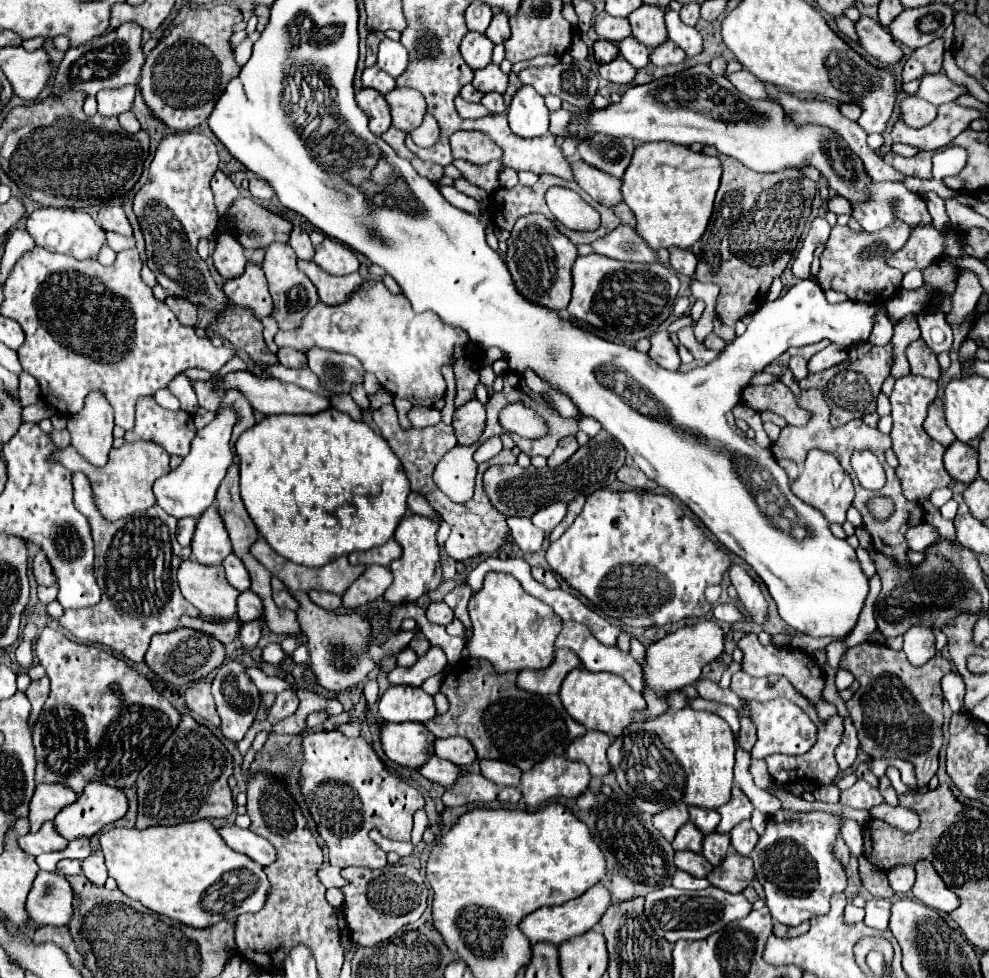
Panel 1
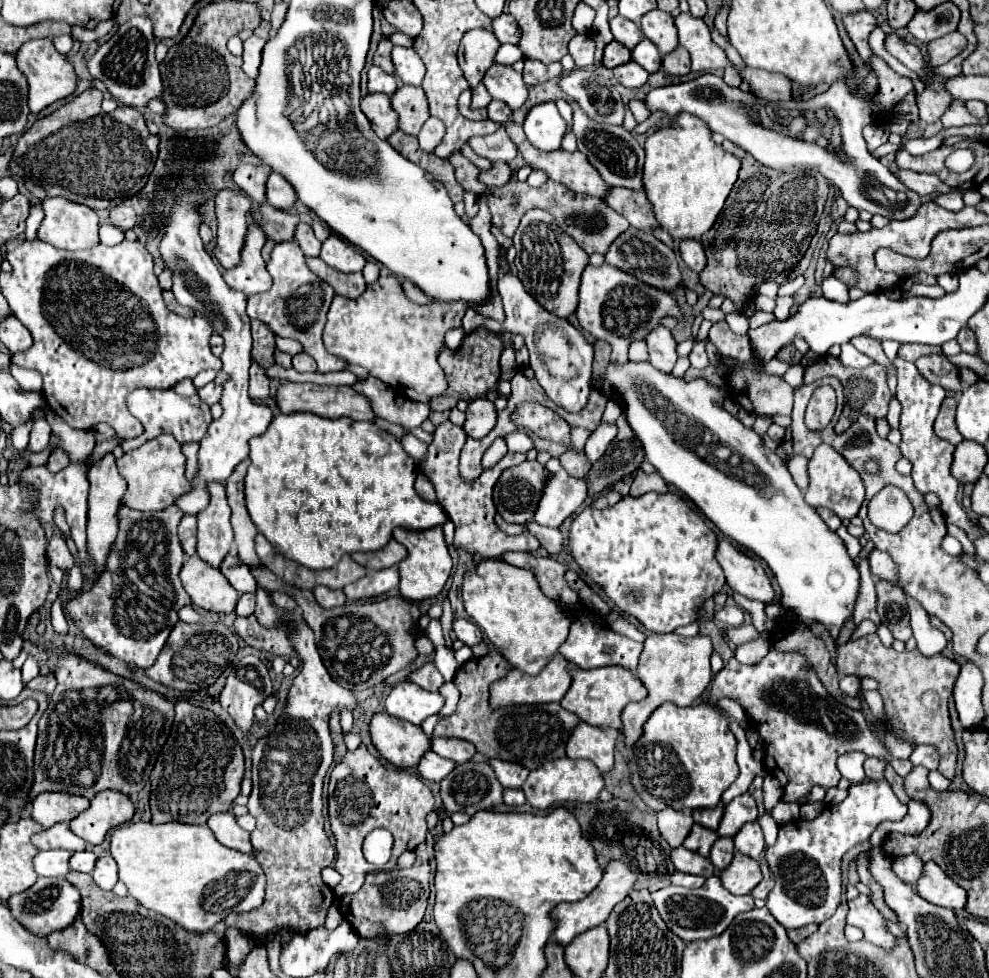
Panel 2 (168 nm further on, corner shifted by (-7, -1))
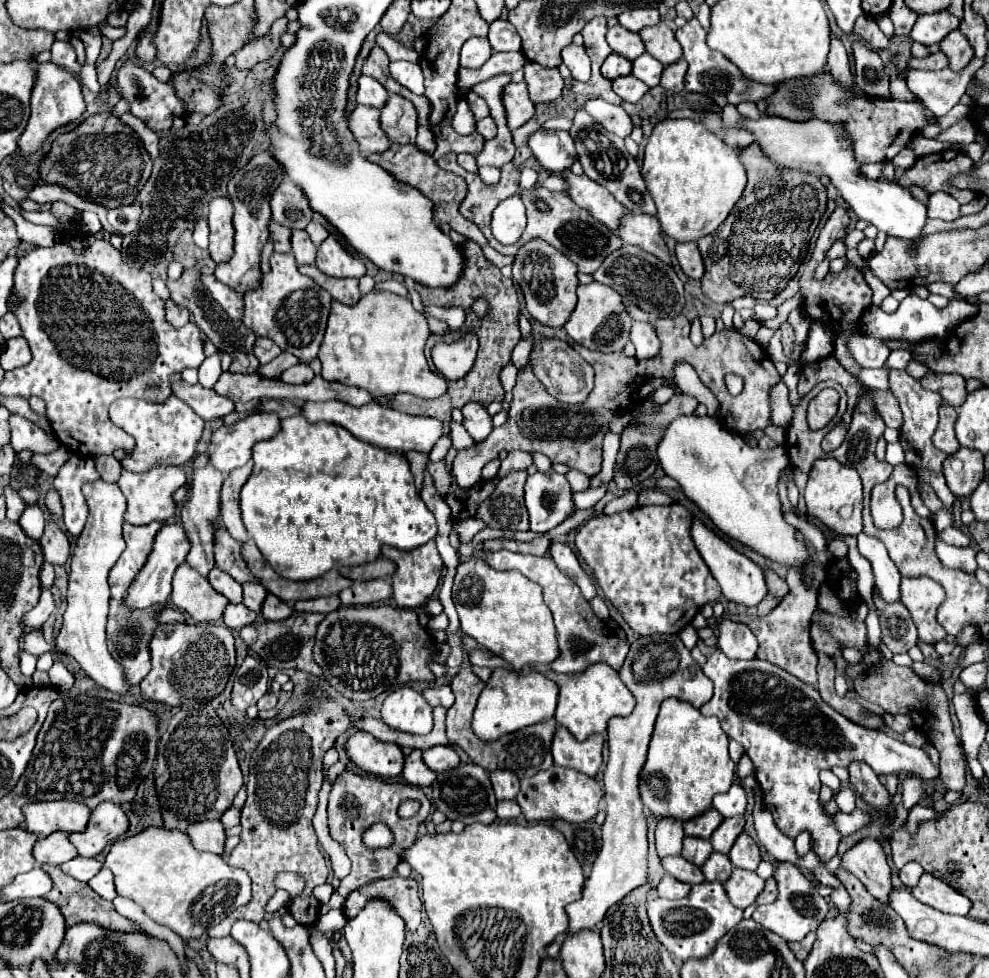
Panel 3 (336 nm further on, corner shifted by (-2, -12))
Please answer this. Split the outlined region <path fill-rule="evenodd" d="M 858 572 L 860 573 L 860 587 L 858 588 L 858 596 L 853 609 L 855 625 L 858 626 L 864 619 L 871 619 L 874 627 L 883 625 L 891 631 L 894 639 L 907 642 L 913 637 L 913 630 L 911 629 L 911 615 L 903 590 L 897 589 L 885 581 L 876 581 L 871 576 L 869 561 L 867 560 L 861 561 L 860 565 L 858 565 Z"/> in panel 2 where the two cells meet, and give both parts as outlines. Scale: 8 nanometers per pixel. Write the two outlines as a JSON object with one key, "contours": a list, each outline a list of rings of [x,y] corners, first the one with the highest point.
{"contours":[[[[861,561],[858,572],[860,573],[860,587],[853,609],[855,625],[858,626],[864,619],[871,619],[874,627],[881,626],[881,619],[877,612],[876,580],[871,576],[869,561]]],[[[877,580],[875,591],[877,593],[877,612],[881,624],[891,631],[894,639],[907,642],[913,637],[913,630],[903,590],[897,589],[885,581]]]]}

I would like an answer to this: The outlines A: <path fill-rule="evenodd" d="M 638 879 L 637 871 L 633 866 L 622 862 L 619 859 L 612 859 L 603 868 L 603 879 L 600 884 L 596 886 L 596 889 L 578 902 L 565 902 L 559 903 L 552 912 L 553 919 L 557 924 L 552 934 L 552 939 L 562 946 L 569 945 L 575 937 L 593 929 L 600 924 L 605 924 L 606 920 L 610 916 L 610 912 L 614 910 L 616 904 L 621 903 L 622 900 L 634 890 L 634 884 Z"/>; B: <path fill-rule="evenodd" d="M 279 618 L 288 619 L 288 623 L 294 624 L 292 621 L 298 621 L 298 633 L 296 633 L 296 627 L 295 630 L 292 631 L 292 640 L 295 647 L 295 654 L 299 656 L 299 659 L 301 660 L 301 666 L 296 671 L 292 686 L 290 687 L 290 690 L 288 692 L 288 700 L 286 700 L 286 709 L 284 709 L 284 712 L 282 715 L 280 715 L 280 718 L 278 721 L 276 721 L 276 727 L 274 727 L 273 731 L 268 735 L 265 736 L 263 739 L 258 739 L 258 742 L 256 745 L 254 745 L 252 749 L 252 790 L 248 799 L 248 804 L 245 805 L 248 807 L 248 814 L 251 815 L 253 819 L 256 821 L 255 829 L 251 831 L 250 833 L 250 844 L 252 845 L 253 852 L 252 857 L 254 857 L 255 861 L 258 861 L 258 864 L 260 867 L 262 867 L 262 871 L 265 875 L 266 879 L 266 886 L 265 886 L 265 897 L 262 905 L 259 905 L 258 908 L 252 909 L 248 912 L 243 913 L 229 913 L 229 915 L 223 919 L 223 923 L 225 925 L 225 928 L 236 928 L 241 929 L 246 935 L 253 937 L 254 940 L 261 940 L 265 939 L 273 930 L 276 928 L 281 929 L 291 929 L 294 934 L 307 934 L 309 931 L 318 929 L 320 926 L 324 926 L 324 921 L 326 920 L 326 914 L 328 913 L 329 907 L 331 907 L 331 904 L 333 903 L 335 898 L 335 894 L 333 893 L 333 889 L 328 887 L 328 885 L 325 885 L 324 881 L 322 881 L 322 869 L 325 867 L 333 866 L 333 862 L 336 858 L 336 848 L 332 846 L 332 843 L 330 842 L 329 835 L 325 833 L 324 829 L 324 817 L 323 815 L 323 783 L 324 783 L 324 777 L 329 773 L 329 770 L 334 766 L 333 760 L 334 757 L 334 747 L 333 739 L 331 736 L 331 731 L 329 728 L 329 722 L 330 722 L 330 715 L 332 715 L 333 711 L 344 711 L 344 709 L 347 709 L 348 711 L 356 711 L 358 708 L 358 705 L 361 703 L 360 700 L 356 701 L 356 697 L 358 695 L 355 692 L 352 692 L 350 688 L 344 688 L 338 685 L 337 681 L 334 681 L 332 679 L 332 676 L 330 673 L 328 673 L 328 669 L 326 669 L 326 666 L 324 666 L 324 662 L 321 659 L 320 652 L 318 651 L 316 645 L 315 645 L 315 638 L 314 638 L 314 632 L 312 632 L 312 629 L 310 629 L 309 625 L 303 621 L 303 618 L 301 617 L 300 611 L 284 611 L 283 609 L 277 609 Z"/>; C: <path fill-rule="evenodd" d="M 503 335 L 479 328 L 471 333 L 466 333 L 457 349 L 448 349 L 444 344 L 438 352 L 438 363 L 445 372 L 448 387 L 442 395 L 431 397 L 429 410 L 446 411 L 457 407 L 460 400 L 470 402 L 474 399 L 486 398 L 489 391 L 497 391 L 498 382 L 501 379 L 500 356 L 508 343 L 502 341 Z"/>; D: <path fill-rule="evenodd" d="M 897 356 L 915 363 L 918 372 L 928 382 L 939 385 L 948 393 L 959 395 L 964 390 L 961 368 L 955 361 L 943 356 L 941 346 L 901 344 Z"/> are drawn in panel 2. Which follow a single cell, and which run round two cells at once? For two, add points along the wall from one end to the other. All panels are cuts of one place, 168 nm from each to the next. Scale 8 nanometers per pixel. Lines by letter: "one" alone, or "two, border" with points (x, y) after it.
A: one
B: one
C: one
D: two, border (942, 355), (934, 353), (922, 355), (914, 362)

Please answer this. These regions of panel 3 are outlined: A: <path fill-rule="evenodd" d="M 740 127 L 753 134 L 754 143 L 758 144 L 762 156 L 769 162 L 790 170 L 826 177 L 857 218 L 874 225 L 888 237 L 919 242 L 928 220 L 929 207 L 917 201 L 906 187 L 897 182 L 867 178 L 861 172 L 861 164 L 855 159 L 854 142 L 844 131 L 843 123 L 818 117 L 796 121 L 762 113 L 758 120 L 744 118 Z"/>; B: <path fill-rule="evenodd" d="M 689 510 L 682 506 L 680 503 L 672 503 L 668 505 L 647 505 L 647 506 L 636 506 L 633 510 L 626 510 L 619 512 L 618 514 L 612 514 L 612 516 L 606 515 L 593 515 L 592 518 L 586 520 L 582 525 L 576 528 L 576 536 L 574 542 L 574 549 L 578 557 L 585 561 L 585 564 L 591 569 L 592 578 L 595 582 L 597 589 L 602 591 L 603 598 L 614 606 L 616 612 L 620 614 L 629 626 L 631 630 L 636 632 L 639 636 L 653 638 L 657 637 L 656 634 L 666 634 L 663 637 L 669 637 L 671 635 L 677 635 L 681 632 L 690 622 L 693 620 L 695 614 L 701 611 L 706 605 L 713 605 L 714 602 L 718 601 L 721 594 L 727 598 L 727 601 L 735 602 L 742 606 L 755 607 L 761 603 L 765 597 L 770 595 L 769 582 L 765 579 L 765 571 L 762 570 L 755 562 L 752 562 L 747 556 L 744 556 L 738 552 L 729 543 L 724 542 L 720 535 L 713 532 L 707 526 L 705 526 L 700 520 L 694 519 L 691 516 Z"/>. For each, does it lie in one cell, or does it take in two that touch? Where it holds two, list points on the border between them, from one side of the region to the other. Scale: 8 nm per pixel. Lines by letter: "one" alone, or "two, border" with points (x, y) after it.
A: one
B: two, border (693, 518), (690, 536), (696, 550), (710, 571), (710, 574), (718, 583), (722, 593)

